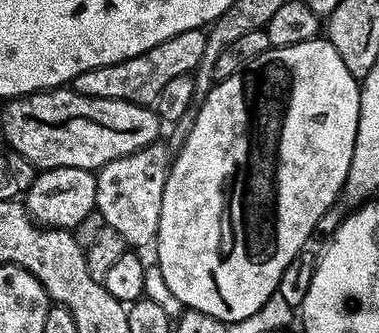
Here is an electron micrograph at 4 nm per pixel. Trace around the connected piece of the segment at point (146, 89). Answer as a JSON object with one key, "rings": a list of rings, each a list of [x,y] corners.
{"rings":[[[199,27],[187,29],[187,33],[175,33],[175,37],[155,45],[155,49],[151,49],[145,55],[79,73],[79,77],[73,79],[72,90],[79,92],[83,97],[118,99],[128,103],[138,103],[140,107],[150,106],[172,79],[196,72],[203,57],[203,49],[207,49],[208,40],[208,34]]]}

